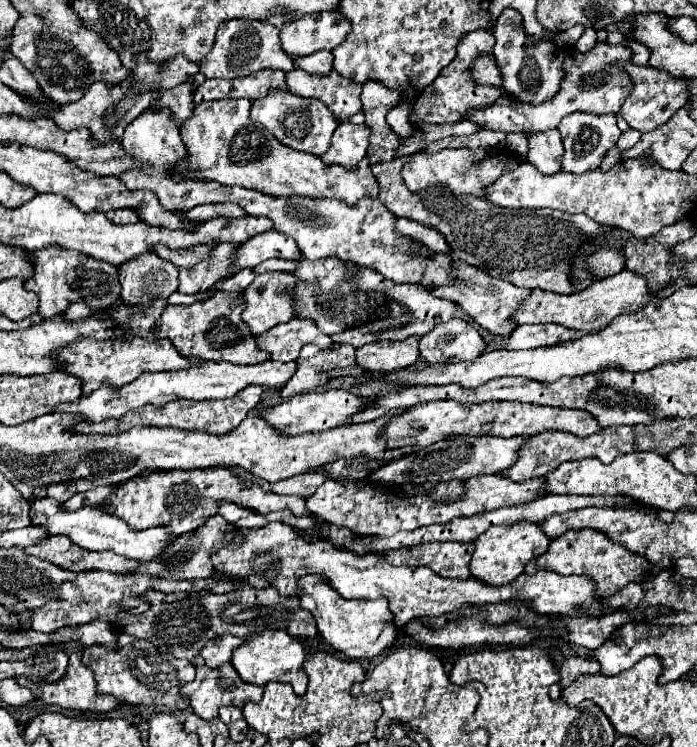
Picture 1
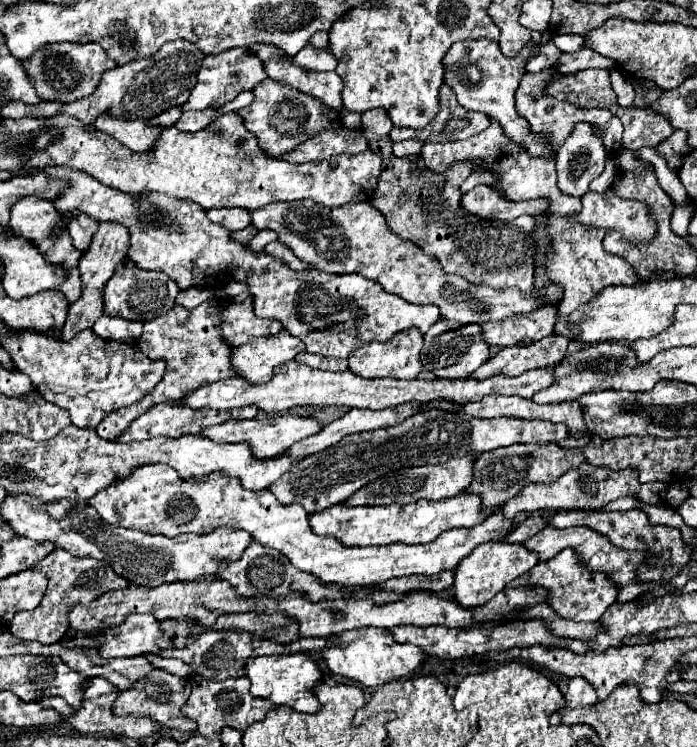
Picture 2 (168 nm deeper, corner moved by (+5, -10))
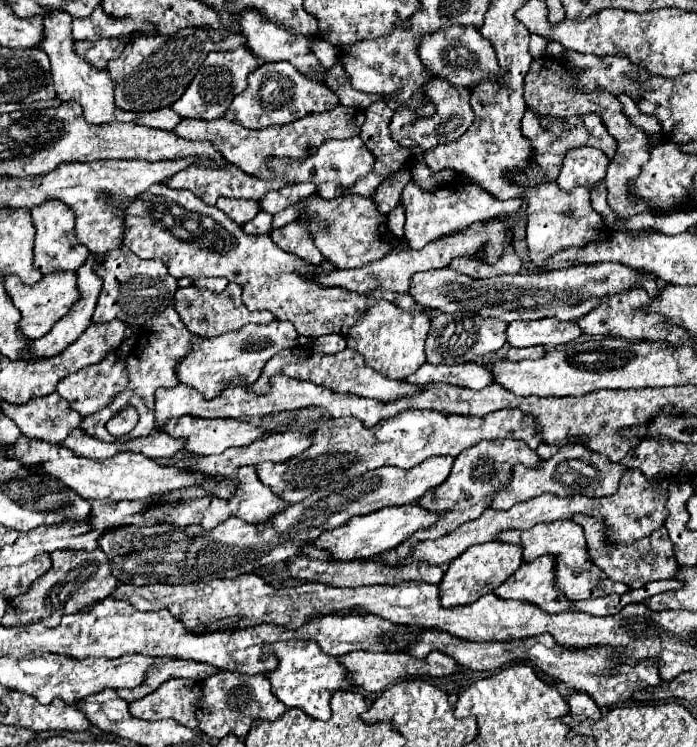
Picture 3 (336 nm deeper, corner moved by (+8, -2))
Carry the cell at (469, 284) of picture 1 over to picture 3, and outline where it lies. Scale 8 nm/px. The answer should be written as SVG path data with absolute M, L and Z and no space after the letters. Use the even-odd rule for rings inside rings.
M540 318L540 320L516 320L506 328L506 342L516 348L546 344L558 346L568 344L580 336L580 328L572 322L562 322L556 318Z

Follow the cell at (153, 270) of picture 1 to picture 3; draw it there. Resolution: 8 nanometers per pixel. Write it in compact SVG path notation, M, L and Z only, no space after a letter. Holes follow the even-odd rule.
M128 246L110 250L110 254L106 254L102 260L98 276L102 278L104 284L98 296L92 322L110 322L118 318L126 324L142 326L146 320L166 310L174 302L174 292L178 288L178 280L168 274L168 268L162 262L142 260Z

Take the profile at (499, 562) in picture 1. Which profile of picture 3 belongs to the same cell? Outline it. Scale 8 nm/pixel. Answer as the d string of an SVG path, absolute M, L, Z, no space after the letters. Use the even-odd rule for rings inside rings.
M500 540L476 544L470 550L464 550L458 558L454 558L440 582L442 606L464 606L476 602L480 596L492 592L496 586L506 582L522 564L522 548L514 544L504 544Z

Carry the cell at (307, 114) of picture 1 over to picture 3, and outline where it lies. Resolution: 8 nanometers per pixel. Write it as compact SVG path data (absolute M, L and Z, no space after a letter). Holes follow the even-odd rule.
M270 62L258 66L248 76L248 88L232 100L232 104L226 110L226 118L240 122L244 128L260 130L268 126L284 126L308 114L332 110L336 106L338 106L338 96L326 84L308 80L288 62Z

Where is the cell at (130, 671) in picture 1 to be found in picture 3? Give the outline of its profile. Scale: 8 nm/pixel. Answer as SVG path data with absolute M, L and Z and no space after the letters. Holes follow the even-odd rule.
M172 678L148 694L146 698L130 702L130 714L142 720L162 720L172 718L186 728L196 730L196 708L200 700L200 684L190 682L190 678Z

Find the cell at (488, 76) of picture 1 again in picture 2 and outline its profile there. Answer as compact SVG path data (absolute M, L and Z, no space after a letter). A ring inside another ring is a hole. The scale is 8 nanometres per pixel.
M459 40L445 54L443 82L453 88L461 106L473 112L483 112L489 118L499 120L505 134L513 138L513 142L521 142L525 150L529 150L529 154L555 158L555 154L549 152L547 138L541 134L533 134L525 118L521 118L515 110L515 90L521 82L521 66L525 66L535 54L537 50L533 50L531 44L525 46L525 62L521 62L521 58L505 58L497 42L493 40Z

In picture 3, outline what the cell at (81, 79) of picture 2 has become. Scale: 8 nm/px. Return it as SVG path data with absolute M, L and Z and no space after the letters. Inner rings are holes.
M102 38L102 40L84 40L74 42L74 52L80 54L80 58L86 58L96 70L106 68L106 62L112 58L118 58L124 50L124 42L120 38Z

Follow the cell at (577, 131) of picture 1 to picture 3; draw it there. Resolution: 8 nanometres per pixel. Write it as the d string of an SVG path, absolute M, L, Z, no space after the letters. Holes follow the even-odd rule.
M594 148L568 150L556 182L562 190L574 190L576 186L592 188L596 182L604 178L608 164L610 160L600 150Z

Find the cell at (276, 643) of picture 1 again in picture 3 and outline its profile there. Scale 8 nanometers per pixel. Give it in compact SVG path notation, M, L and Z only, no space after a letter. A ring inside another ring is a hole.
M290 640L290 642L276 642L270 646L274 654L278 654L278 666L266 674L272 684L272 694L284 702L288 708L300 708L308 716L318 720L330 718L330 696L332 692L340 690L348 672L334 656L326 656L320 646L312 640Z

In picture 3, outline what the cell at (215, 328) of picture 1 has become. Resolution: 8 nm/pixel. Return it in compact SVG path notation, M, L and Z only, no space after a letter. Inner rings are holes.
M168 306L164 312L156 314L154 318L150 318L142 330L140 330L140 336L134 344L134 354L128 356L128 378L130 378L130 384L128 388L118 394L106 408L102 408L100 412L88 416L82 420L82 430L88 432L90 436L94 438L100 438L100 440L112 440L112 436L108 434L106 430L106 422L116 414L120 412L122 408L126 406L134 406L138 410L138 424L132 432L132 436L148 436L152 430L154 430L154 392L158 388L172 388L172 386L178 386L178 374L176 374L176 366L182 362L182 358L186 358L186 354L190 352L190 348L194 346L194 342L198 340L196 334L192 334L186 324L182 322L182 318L176 314L174 306Z

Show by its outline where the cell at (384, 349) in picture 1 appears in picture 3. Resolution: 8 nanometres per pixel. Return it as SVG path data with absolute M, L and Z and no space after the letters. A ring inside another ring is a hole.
M370 300L368 312L364 314L362 322L346 334L346 344L350 350L364 356L366 366L374 368L386 378L404 380L426 362L424 340L428 336L428 328L430 320L422 310L402 312L388 300Z

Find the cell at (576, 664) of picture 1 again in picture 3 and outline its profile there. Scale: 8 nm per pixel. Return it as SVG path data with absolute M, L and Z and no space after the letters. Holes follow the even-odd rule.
M574 692L568 698L568 704L570 704L570 714L574 714L574 716L586 716L586 718L594 718L594 720L598 720L602 716L600 708L592 702L592 698L586 692Z

